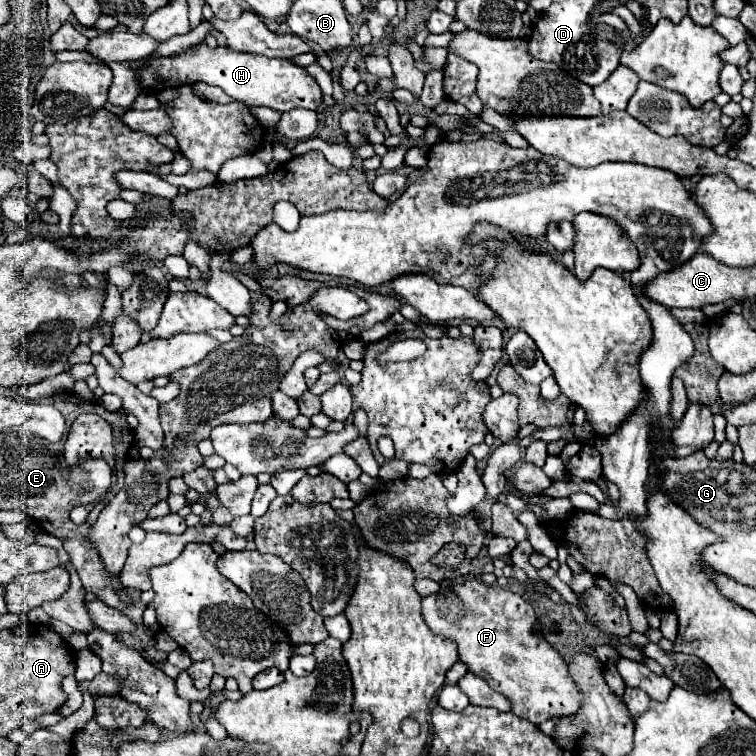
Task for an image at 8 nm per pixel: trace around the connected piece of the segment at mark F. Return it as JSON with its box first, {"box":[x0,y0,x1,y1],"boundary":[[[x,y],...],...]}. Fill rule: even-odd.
{"box":[422,580,580,724],"boundary":[[[478,580],[448,582],[440,592],[422,598],[422,616],[428,628],[458,644],[458,656],[470,672],[484,678],[512,702],[512,712],[542,724],[552,716],[576,714],[580,690],[574,686],[566,662],[538,632],[532,632],[536,614],[520,594],[486,586]]]}

